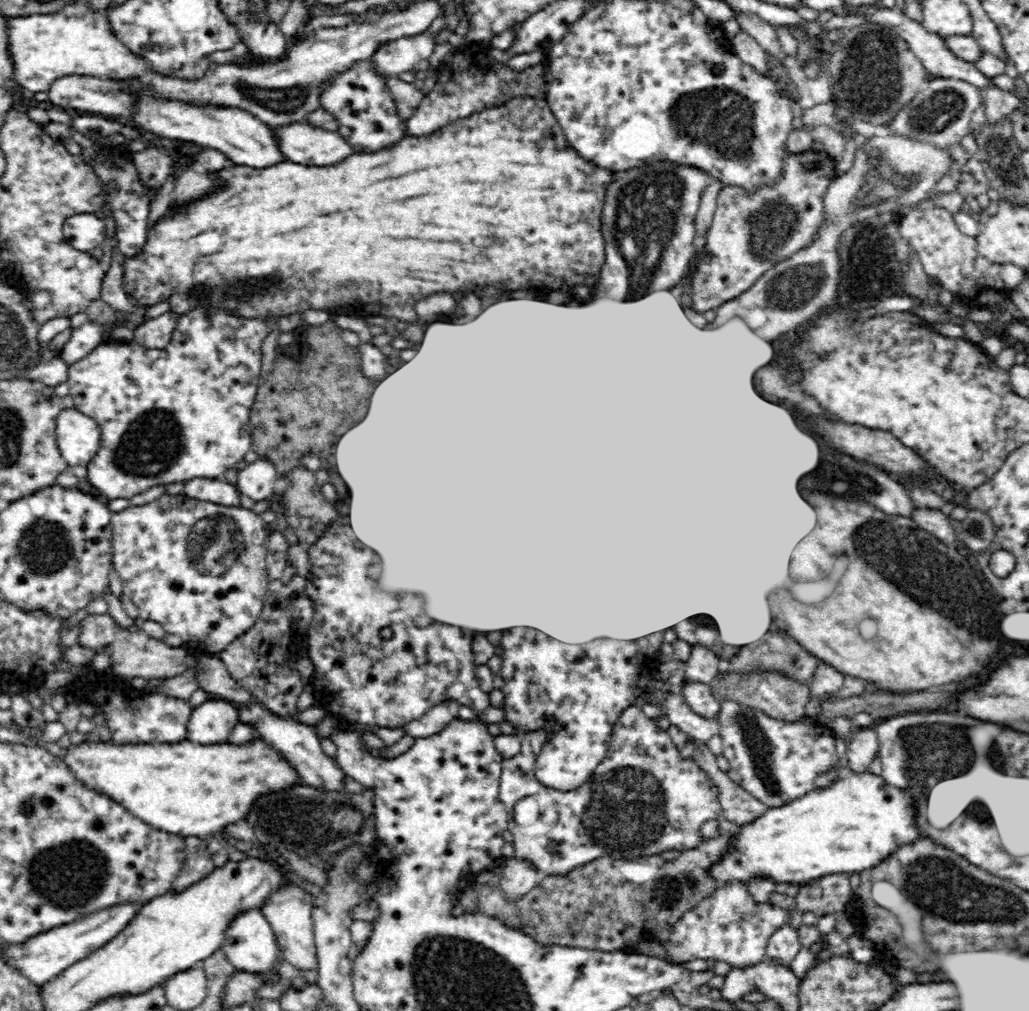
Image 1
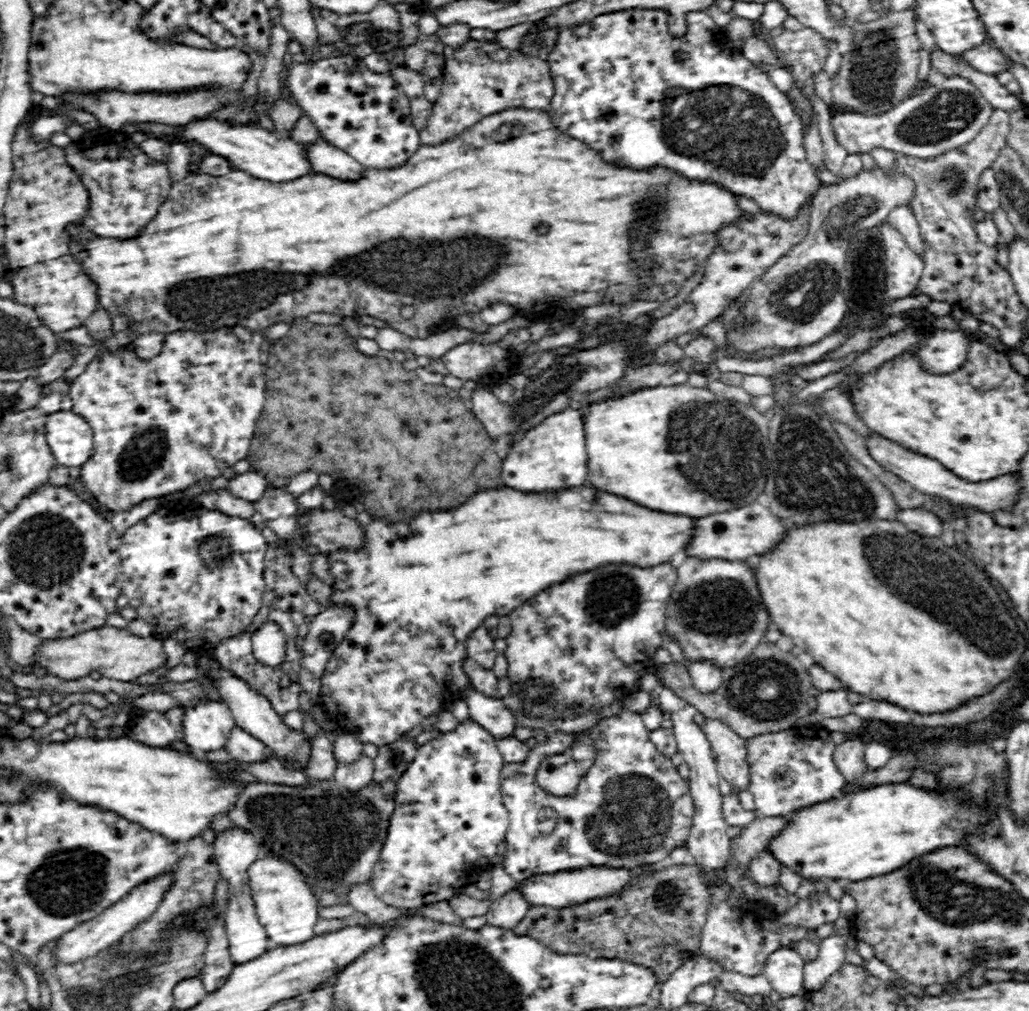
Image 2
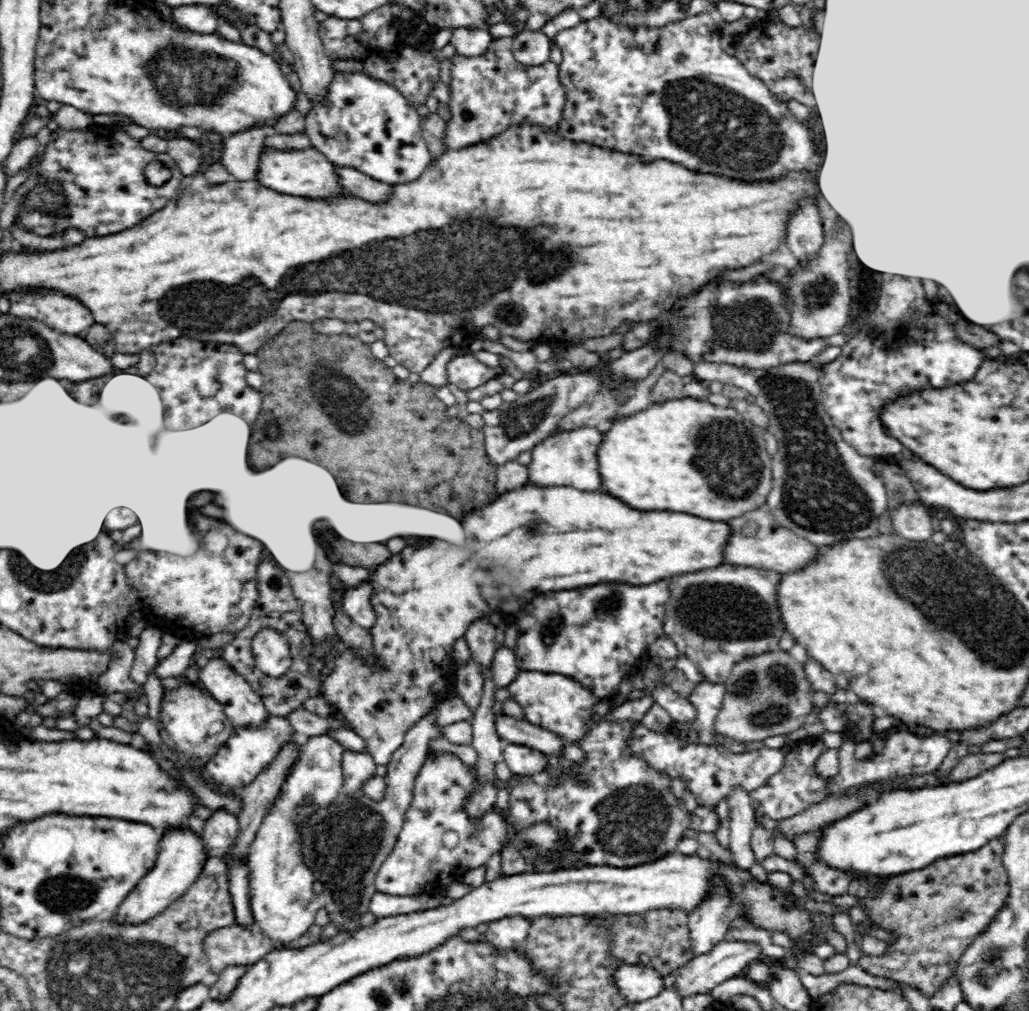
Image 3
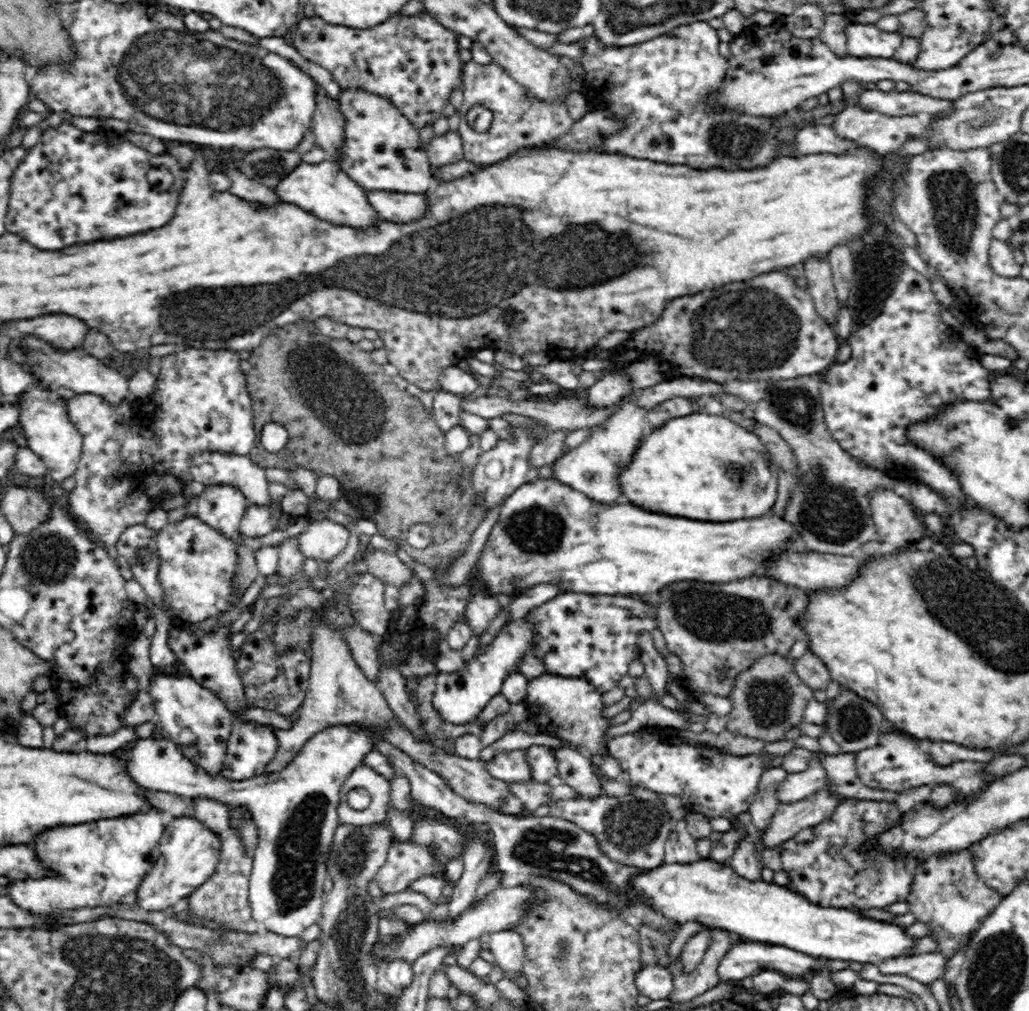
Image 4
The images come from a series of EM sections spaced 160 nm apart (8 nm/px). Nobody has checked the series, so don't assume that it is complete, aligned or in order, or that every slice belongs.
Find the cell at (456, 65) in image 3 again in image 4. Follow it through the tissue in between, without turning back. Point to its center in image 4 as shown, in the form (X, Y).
(519, 120)

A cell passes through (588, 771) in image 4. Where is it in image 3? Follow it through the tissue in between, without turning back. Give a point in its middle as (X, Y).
(514, 732)

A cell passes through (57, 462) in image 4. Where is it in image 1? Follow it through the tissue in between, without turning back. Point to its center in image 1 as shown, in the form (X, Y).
(78, 436)

